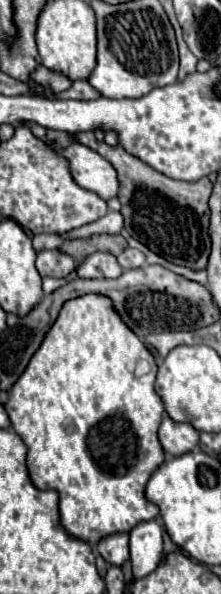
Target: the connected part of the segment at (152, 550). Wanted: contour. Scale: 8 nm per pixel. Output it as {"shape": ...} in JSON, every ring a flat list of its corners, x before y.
{"shape":[[139,522,131,532,131,564,133,578,145,578,151,574,163,558,163,528,155,522]]}

